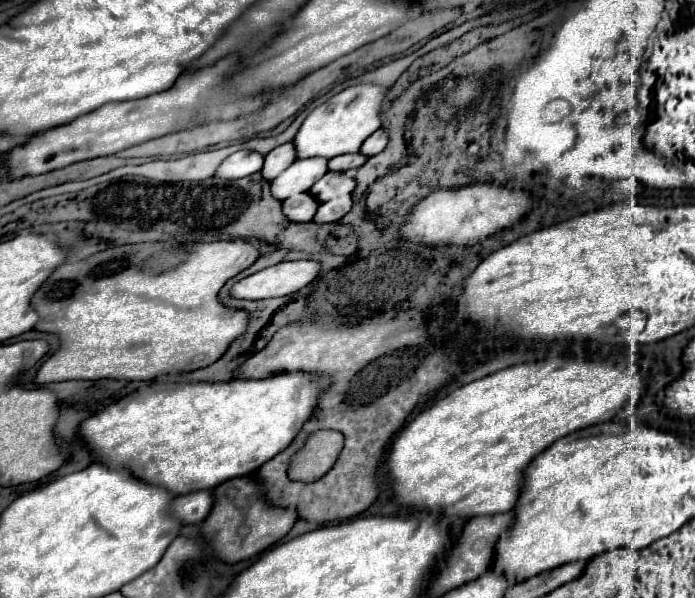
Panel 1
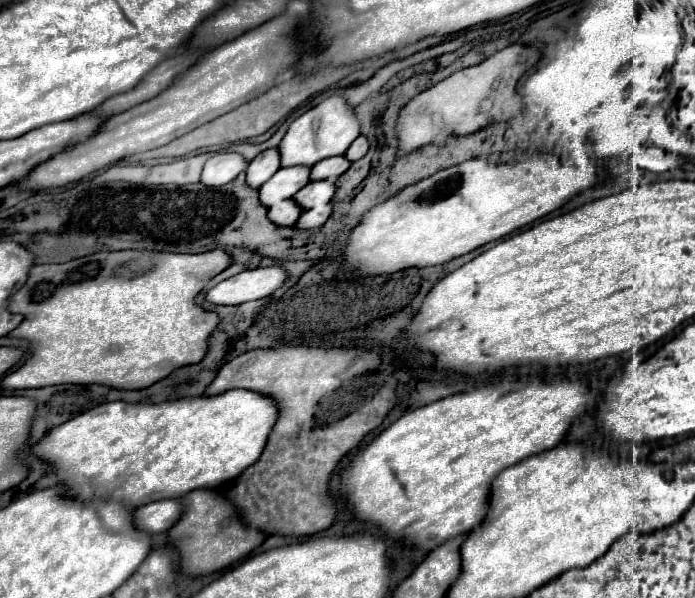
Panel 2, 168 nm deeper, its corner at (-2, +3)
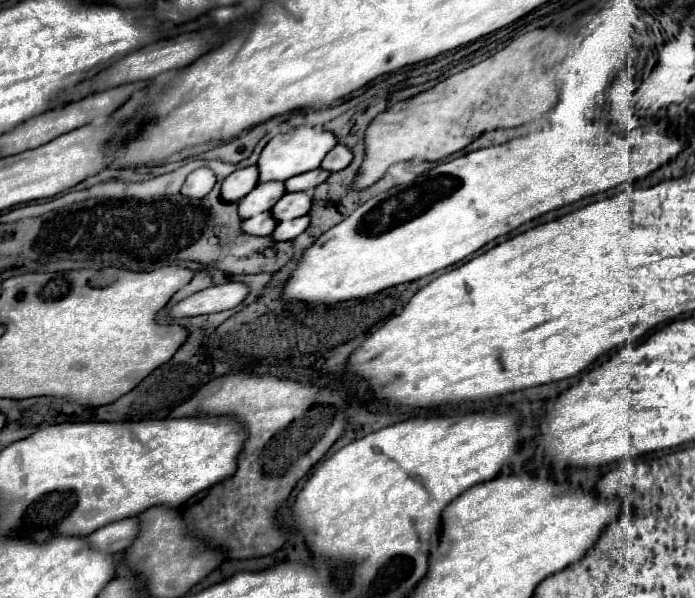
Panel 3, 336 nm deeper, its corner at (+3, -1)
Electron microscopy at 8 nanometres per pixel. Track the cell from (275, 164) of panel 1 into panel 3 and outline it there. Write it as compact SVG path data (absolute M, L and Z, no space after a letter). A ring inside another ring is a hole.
M244 167L228 175L222 183L222 197L226 201L238 201L244 195L248 195L256 185L258 185L258 167Z

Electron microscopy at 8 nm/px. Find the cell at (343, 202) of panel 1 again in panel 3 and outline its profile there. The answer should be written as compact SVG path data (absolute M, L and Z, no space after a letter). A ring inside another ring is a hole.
M304 215L294 221L276 221L276 223L276 231L272 233L272 237L278 241L292 241L310 225L310 217Z

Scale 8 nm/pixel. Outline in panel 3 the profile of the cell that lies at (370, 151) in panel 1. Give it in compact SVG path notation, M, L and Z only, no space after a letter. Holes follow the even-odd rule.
M336 145L328 155L326 159L322 161L322 167L326 167L326 171L334 173L334 171L342 171L344 167L350 165L352 161L352 151L346 147L346 145Z

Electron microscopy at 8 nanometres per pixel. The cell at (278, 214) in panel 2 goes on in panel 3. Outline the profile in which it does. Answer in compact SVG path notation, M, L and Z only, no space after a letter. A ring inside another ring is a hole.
M270 211L258 213L250 219L246 219L242 223L242 229L250 235L272 235L274 229L276 229L276 219L270 215Z

